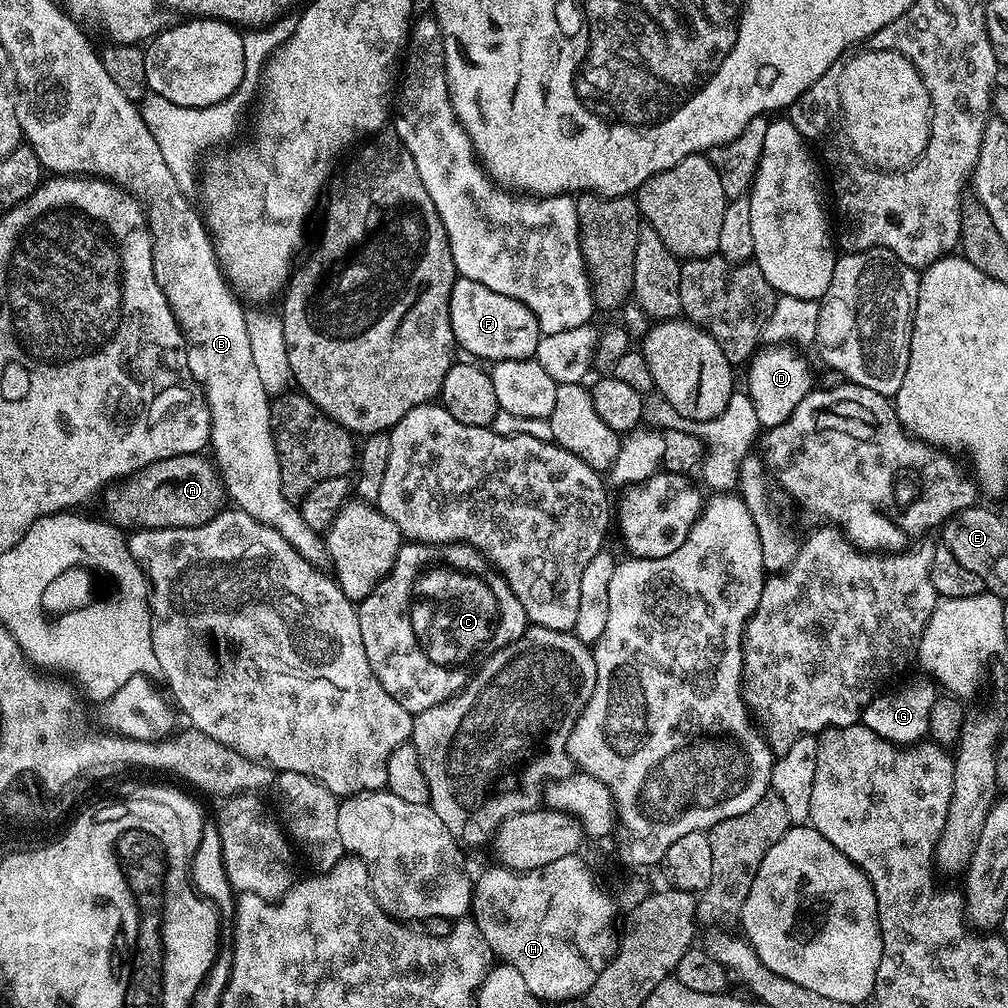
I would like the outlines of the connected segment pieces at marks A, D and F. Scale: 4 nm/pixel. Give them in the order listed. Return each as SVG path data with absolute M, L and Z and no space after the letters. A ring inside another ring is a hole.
M204 454L155 460L137 472L109 483L103 494L100 500L103 519L123 530L202 526L213 520L226 504L219 471Z
M764 346L757 351L747 365L748 386L746 393L754 404L761 429L767 430L786 422L790 414L813 391L812 372L803 351L792 346ZM798 351L798 352L795 352Z
M463 278L457 279L450 294L450 322L457 345L472 355L469 357L480 362L527 360L535 357L542 335L534 314L521 300L498 294L482 286L482 282Z

